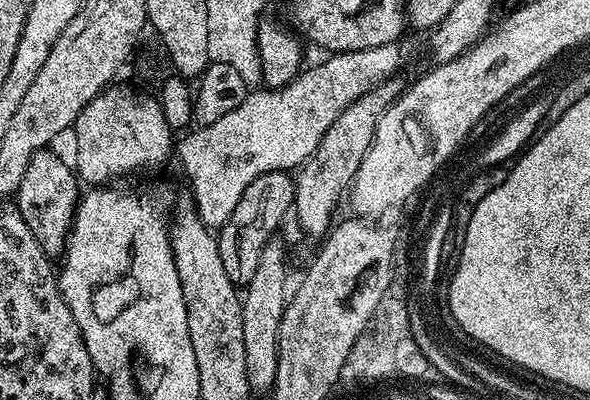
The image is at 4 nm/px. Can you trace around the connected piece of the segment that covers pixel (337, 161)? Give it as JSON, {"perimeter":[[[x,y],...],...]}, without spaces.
{"perimeter":[[[398,78],[385,80],[383,84],[347,106],[336,118],[336,122],[332,122],[328,134],[324,134],[314,155],[297,169],[292,216],[293,219],[298,219],[299,226],[308,235],[322,238],[330,231],[335,219],[334,211],[338,208],[338,199],[341,196],[343,199],[356,170],[360,170],[360,162],[364,162],[364,154],[368,154],[368,146],[376,134],[380,118],[404,91],[404,84],[400,81]]]}

